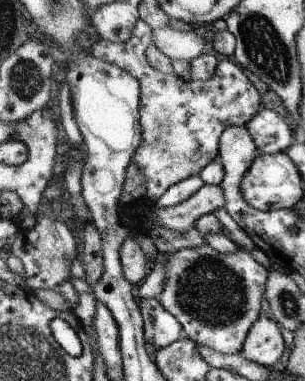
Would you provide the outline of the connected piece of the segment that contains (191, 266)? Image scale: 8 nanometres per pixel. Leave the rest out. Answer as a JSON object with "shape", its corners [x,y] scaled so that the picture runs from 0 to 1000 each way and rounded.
{"shape":[[[666,640],[639,651],[607,651],[554,664],[544,693],[544,740],[534,756],[534,806],[548,808],[600,856],[607,885],[669,913],[692,913],[721,929],[780,929],[816,885],[816,869],[849,837],[856,790],[869,764],[875,711],[862,696],[816,661],[790,654],[767,667],[738,669],[715,664],[685,640]]]}

